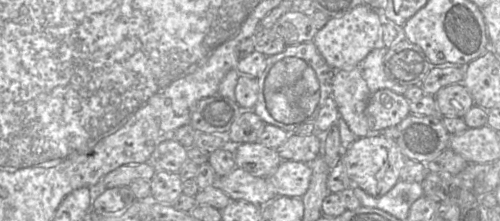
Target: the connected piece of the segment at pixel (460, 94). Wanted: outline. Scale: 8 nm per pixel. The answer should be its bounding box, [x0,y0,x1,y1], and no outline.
[434,83,475,117]

